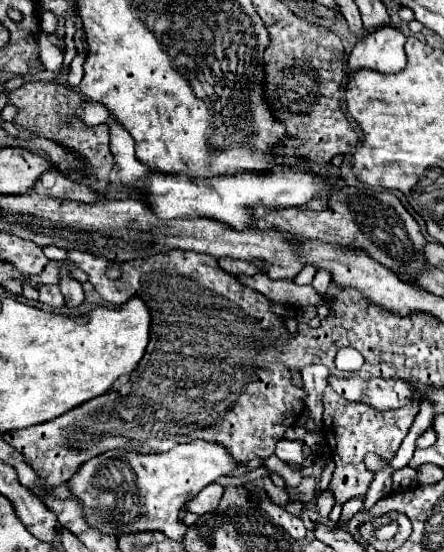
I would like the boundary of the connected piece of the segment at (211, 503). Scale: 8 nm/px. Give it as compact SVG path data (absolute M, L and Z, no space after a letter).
M213 483L207 485L191 503L189 503L189 513L203 515L203 513L213 513L219 507L219 499L223 495L223 487Z

